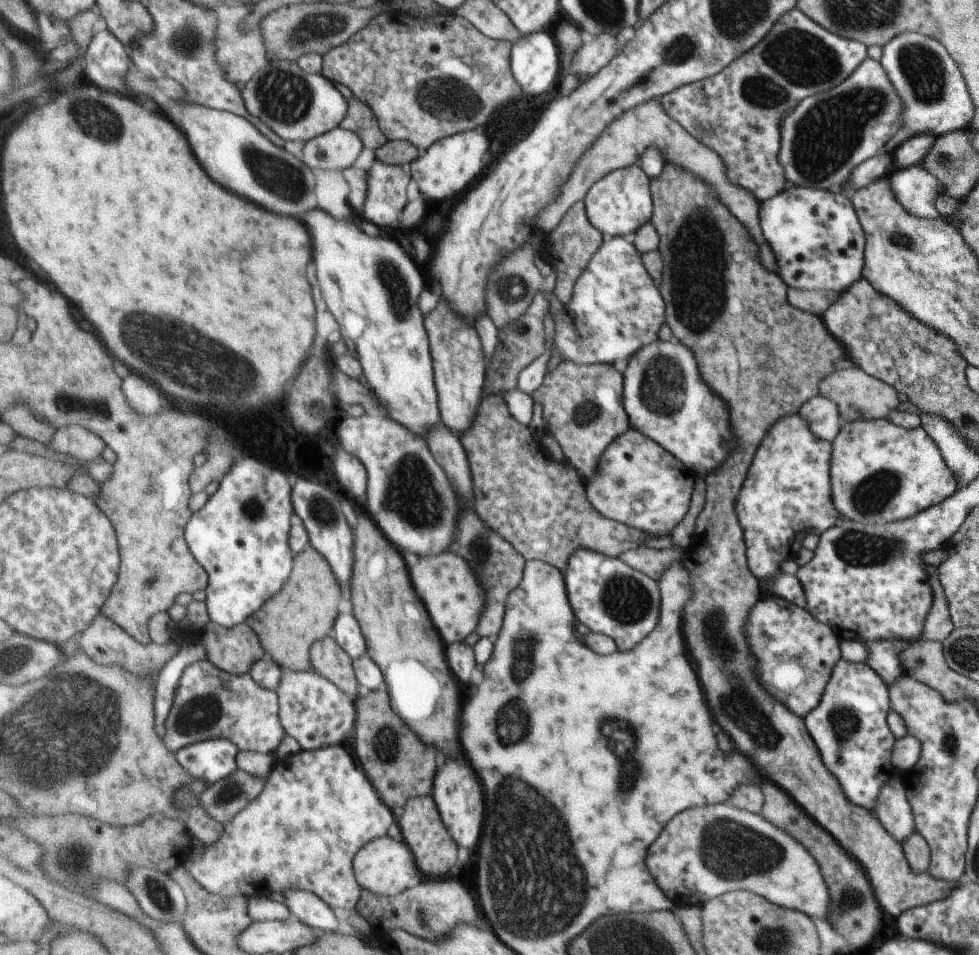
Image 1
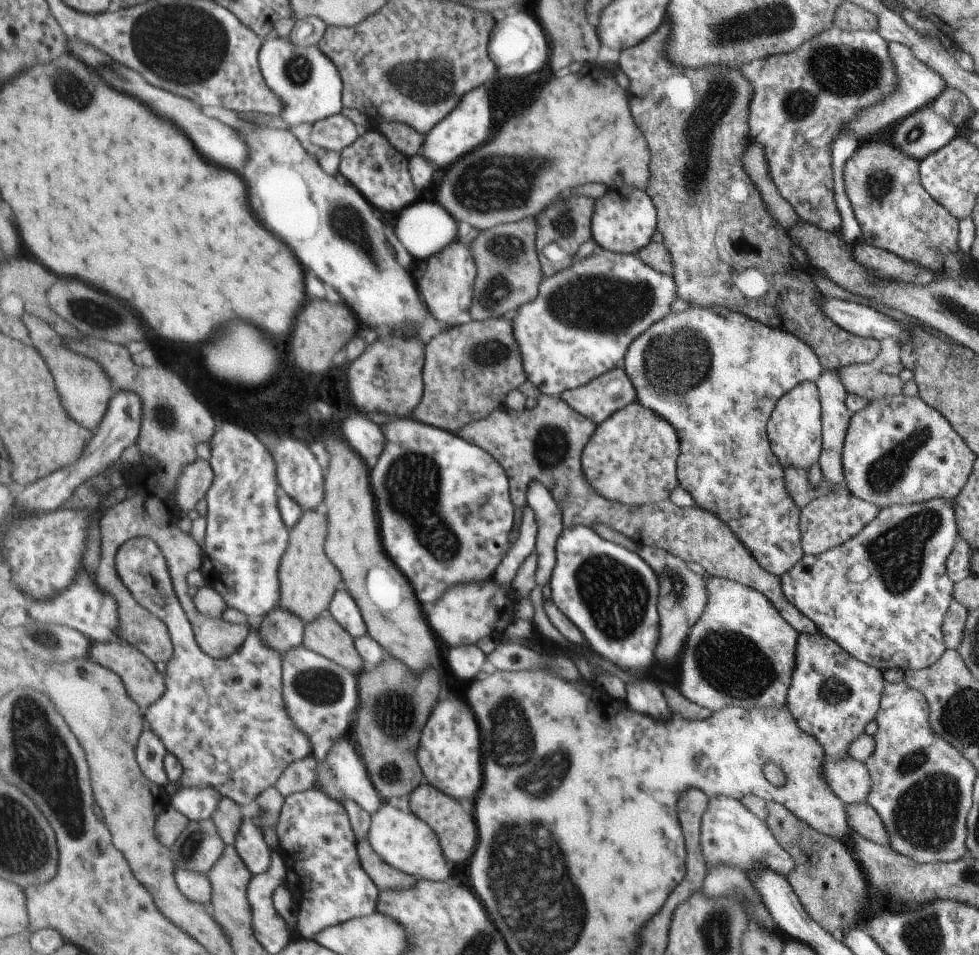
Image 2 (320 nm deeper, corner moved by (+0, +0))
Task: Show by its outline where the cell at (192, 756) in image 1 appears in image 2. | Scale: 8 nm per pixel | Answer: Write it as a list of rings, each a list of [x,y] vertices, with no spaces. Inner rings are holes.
[[[191,788],[183,790],[179,798],[175,798],[175,808],[190,821],[207,820],[217,810],[217,804],[221,800],[221,794],[213,788]]]

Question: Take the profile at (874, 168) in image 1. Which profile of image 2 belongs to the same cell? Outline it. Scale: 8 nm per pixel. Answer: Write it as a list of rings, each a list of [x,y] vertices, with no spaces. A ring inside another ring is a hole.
[[[930,106],[905,116],[890,139],[903,154],[918,161],[943,148],[957,135],[957,128],[947,118],[935,114]]]

